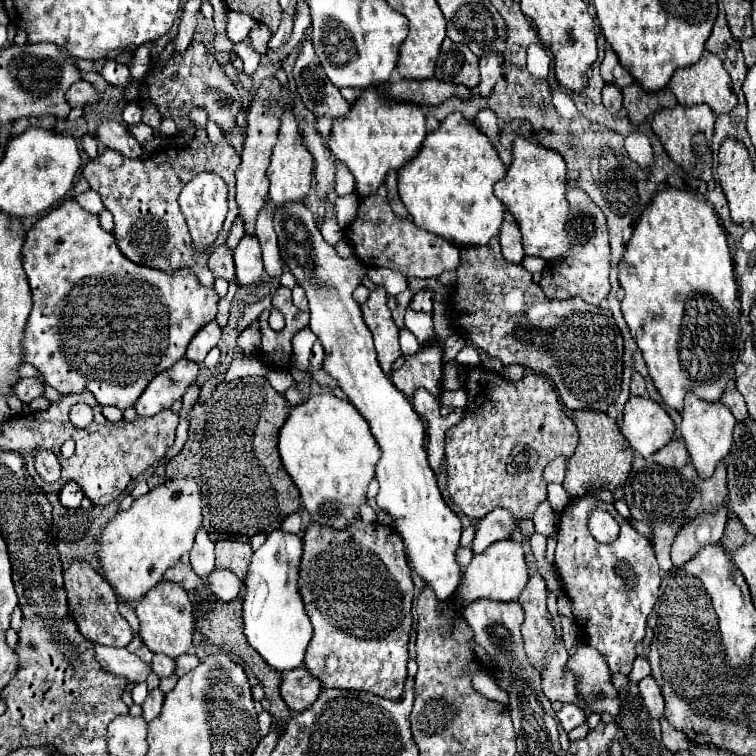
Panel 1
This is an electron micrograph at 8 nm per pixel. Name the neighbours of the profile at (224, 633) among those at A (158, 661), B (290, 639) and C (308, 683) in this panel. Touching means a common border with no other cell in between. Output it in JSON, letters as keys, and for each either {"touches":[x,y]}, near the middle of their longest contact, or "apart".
{"A":"apart","B":{"touches":[249,643]},"C":{"touches":[281,695]}}

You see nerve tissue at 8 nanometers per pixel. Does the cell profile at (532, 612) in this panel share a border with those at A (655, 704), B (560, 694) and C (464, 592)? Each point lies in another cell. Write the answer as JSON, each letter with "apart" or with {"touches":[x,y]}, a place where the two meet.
{"A":"apart","B":{"touches":[548,654]},"C":{"touches":[523,588]}}

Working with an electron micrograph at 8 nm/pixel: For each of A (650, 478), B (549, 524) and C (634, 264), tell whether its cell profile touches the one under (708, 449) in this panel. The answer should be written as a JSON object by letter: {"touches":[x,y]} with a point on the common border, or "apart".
{"A":{"touches":[708,477]},"B":"apart","C":{"touches":[697,397]}}

